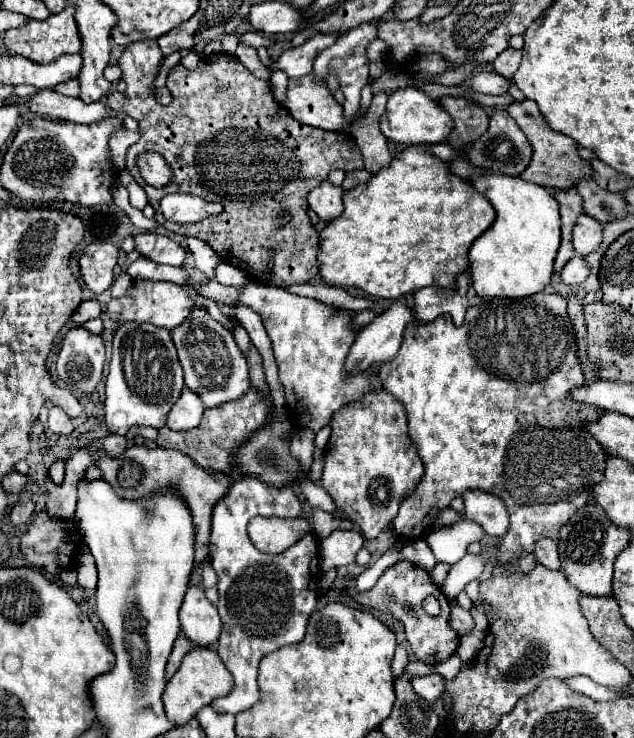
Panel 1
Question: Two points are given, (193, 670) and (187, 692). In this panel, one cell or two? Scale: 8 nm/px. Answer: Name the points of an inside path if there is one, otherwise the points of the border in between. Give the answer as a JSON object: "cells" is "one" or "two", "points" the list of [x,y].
{"cells":"one","points":[[191,681]]}

